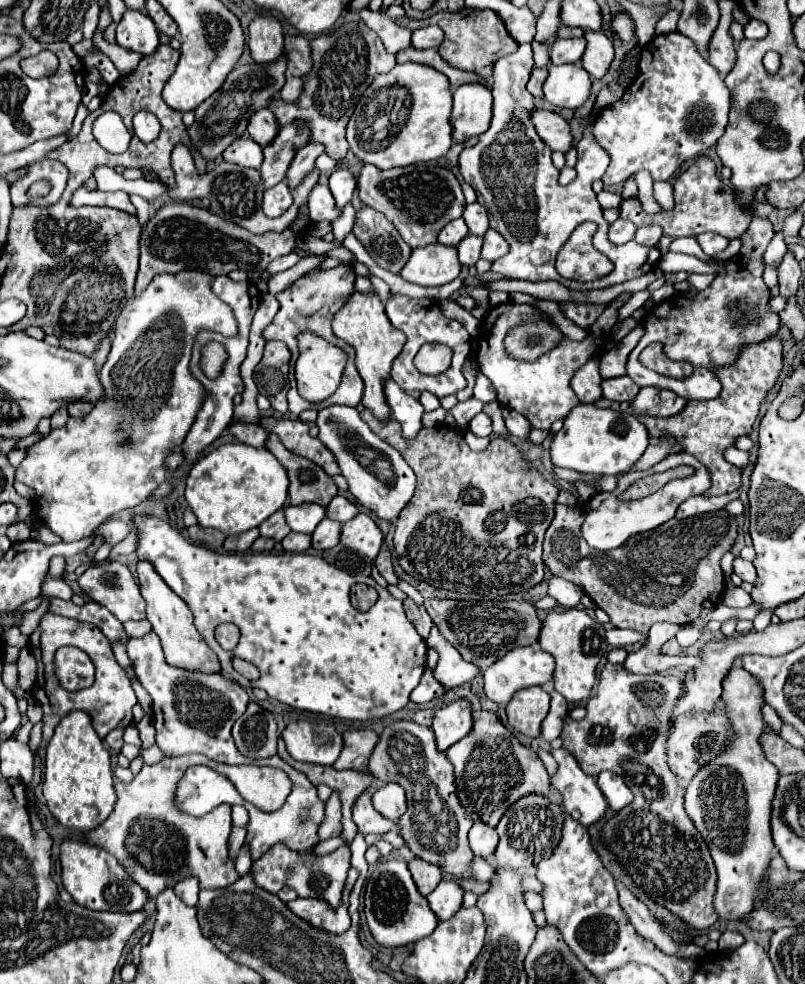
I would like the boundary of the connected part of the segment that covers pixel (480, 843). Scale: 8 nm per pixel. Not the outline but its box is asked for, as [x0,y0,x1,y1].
[469,822,499,860]

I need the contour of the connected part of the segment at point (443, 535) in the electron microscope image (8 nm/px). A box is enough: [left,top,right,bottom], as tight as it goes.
[361,410,557,596]

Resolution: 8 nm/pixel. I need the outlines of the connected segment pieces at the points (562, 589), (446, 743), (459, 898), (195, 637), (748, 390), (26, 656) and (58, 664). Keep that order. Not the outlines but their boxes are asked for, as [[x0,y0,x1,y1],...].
[[549,576,585,608],[431,698,473,752],[427,880,463,920],[137,560,219,672],[639,338,783,496],[17,648,37,690],[55,646,95,690]]

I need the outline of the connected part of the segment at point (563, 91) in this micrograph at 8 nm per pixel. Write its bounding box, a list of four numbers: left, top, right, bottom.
[543,64,591,108]

